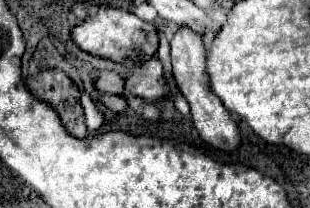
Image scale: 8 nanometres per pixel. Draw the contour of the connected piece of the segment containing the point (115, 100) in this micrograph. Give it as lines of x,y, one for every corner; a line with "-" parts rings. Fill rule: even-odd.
102,95
100,101
114,113
126,113
126,109
128,109
128,103
120,95

